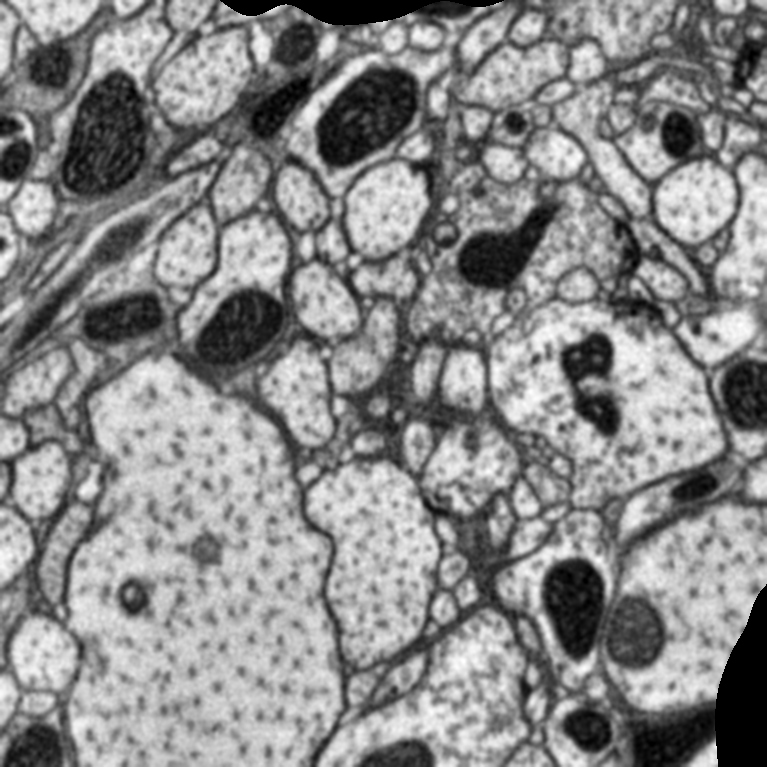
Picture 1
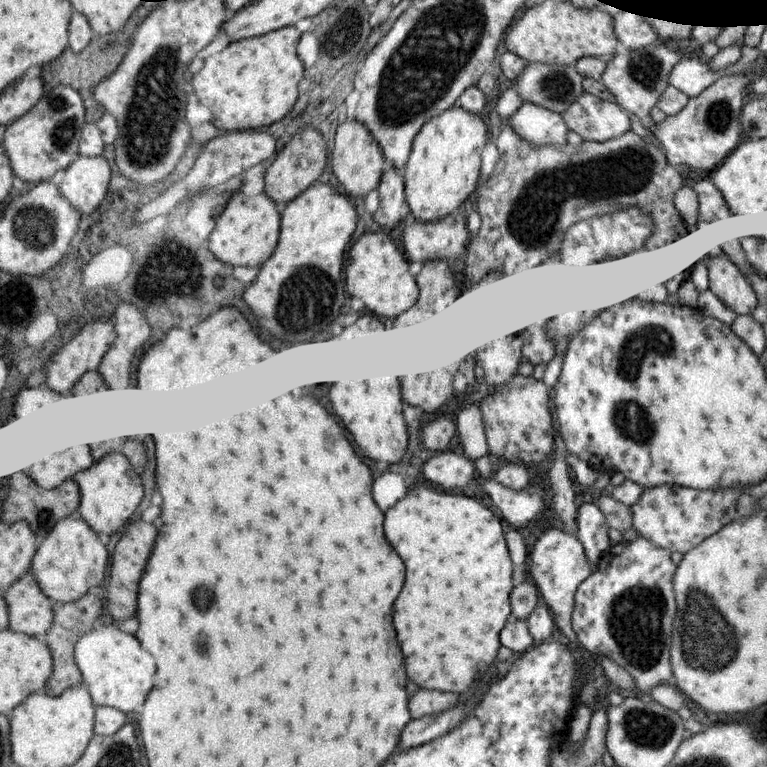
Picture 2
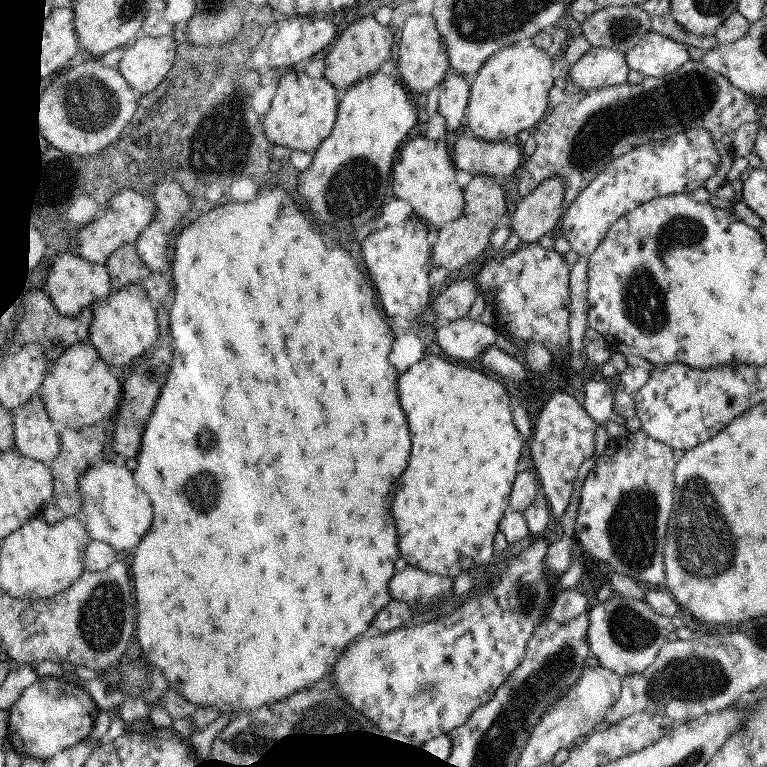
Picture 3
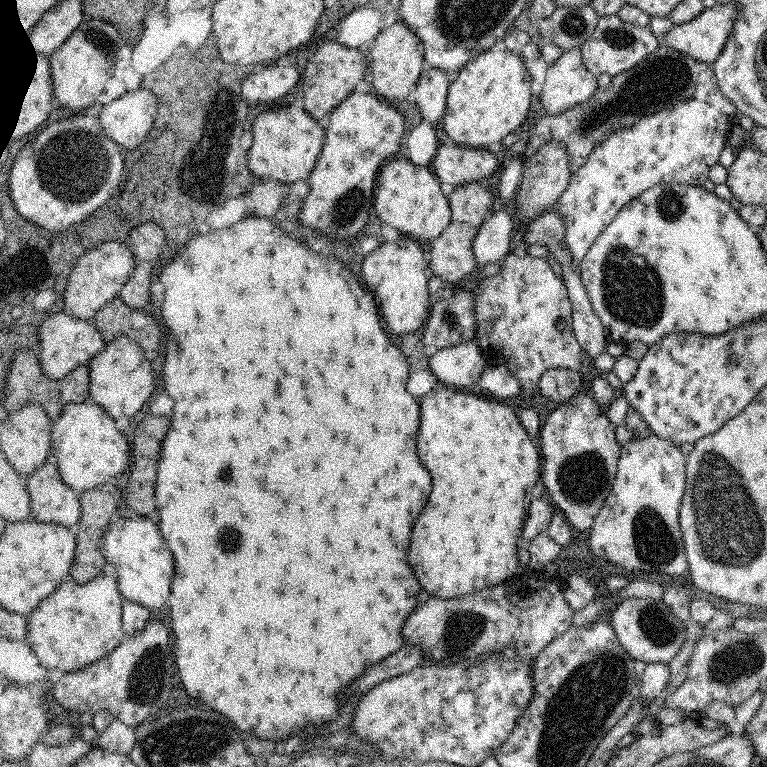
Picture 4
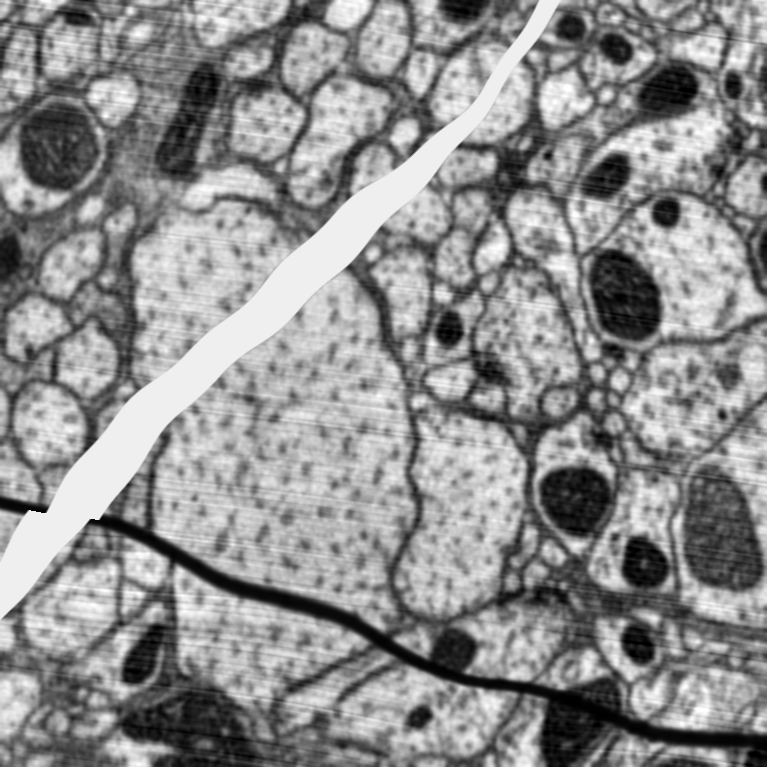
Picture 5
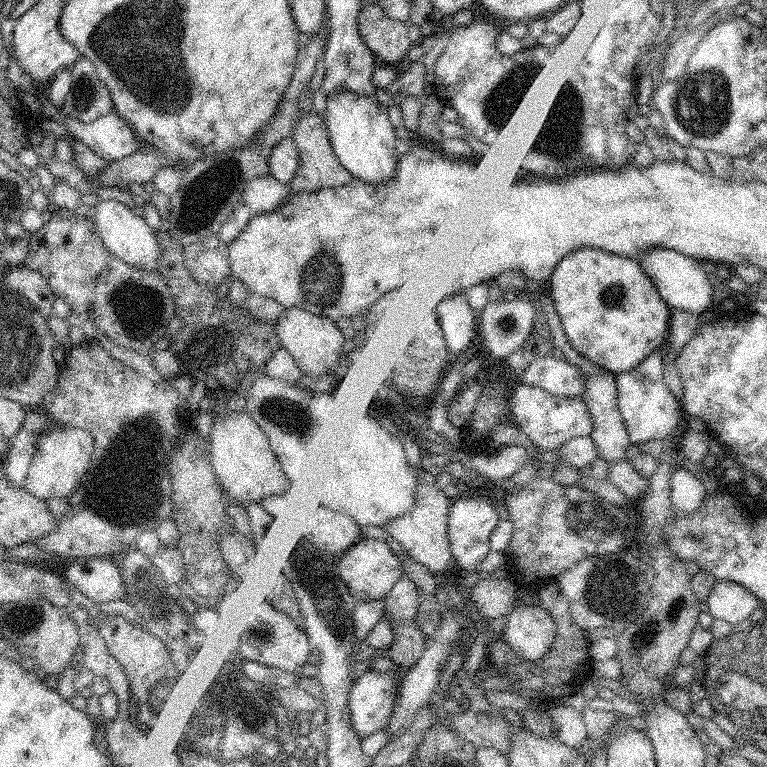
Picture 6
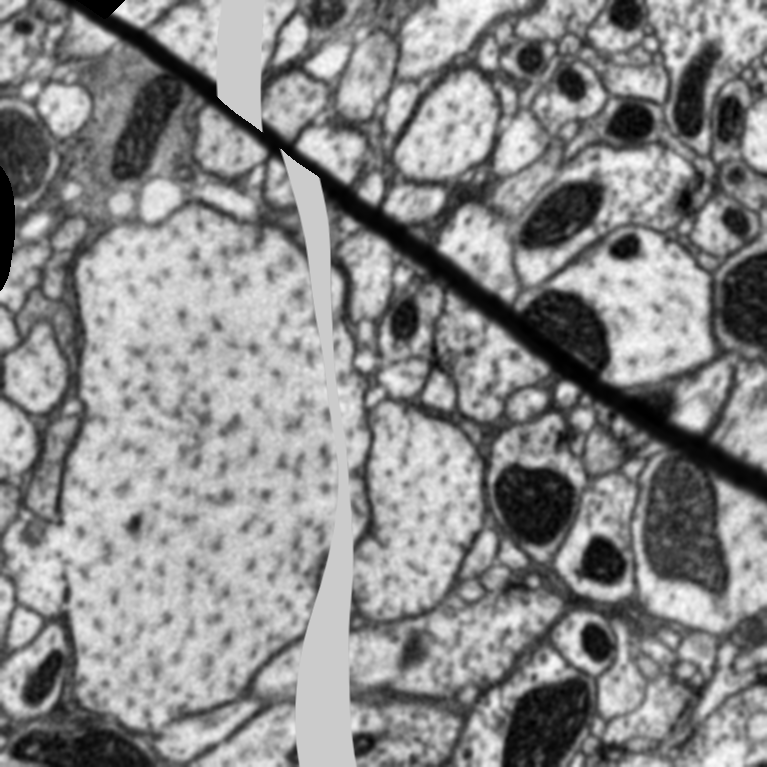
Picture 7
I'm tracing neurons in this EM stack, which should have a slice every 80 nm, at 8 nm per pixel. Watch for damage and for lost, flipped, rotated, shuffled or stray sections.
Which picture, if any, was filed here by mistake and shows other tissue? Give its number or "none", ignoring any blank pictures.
6

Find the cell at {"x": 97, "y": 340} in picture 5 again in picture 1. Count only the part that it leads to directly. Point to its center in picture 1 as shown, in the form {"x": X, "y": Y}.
{"x": 41, "y": 476}

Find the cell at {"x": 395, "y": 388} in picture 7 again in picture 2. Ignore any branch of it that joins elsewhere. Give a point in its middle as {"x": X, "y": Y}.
{"x": 451, "y": 472}

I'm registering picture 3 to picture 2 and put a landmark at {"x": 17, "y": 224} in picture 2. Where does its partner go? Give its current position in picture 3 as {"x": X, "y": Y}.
{"x": 74, "y": 99}

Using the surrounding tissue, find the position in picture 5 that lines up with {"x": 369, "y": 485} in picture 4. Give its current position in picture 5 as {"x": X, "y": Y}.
{"x": 358, "y": 502}

